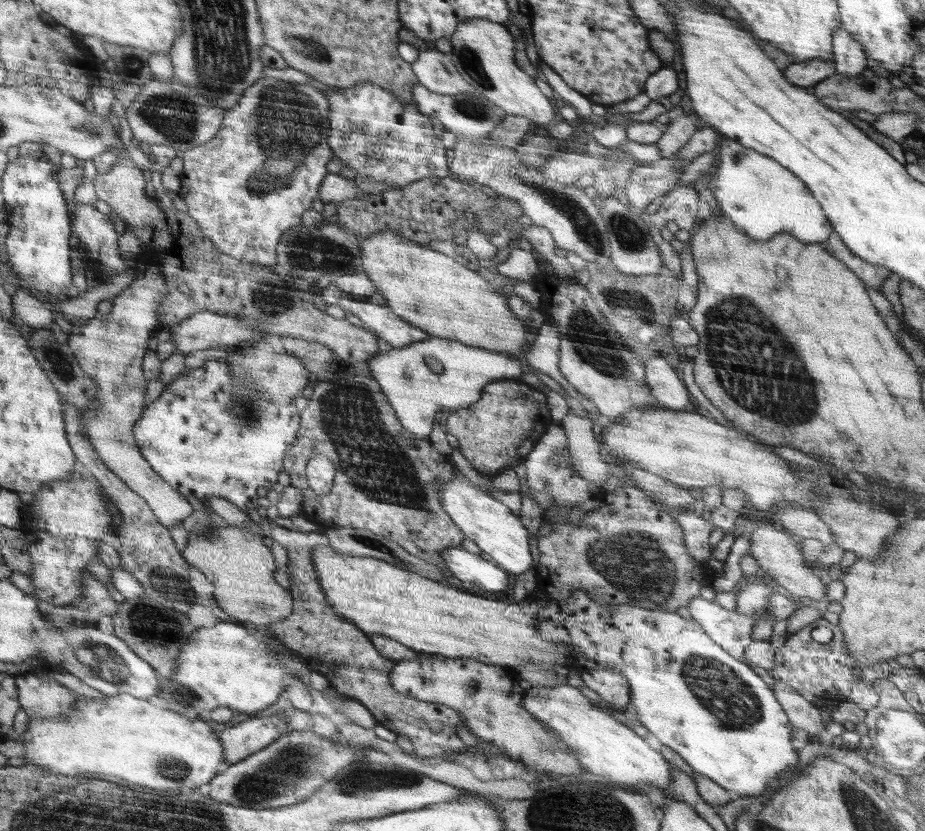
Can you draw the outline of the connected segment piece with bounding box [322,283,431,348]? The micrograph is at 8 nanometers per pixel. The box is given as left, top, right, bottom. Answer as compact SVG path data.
M331 283L324 286L322 300L328 305L340 306L345 313L358 317L366 329L386 340L392 347L404 348L431 337L424 330L410 325L392 312L386 299L379 293L368 298L352 298Z

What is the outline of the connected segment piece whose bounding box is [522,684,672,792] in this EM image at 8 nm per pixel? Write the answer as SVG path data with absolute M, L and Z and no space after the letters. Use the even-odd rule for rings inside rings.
M568 684L551 687L532 685L530 689L524 690L522 703L530 714L534 714L567 744L587 772L620 784L653 785L665 792L668 791L668 785L672 784L666 760L626 725L594 708L590 700L578 692L578 688Z

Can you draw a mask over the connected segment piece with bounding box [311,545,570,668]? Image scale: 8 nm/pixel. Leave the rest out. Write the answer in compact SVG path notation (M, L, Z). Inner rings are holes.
M328 545L315 546L311 552L311 561L320 588L333 611L341 614L369 638L378 634L396 640L414 651L432 652L456 659L460 656L470 656L470 658L480 658L480 662L484 664L498 664L498 666L534 662L544 668L550 668L554 664L562 664L570 654L566 646L546 642L534 630L534 622L538 622L538 610L546 604L546 598L528 604L504 604L500 600L462 594L460 590L448 586L452 582L434 582L378 558L342 554L332 550Z

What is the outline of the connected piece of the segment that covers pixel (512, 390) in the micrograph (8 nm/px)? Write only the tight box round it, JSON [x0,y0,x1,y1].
[446,380,554,473]

